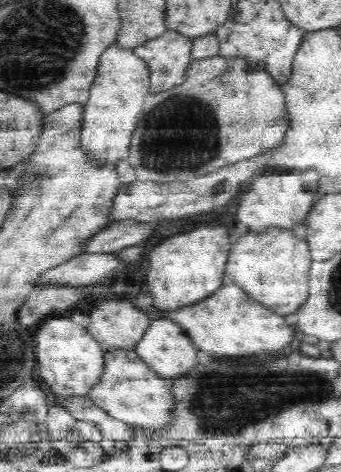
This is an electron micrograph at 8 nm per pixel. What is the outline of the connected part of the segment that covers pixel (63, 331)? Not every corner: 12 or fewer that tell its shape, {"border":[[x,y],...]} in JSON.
{"border":[[66,316],[35,329],[52,399],[89,398],[105,350]]}

